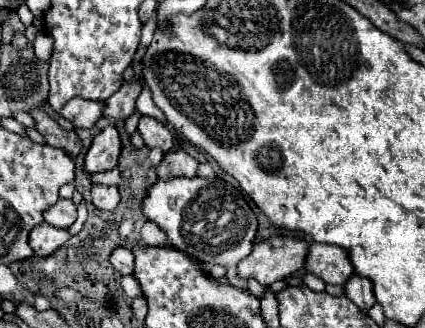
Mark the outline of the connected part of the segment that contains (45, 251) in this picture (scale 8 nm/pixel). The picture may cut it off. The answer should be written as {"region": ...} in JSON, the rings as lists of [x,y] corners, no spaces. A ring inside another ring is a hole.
{"region":[[[41,222],[39,226],[35,226],[29,234],[29,244],[33,244],[33,250],[37,256],[49,256],[55,250],[59,250],[67,240],[71,238],[71,234],[67,230],[49,226],[47,222]]]}

